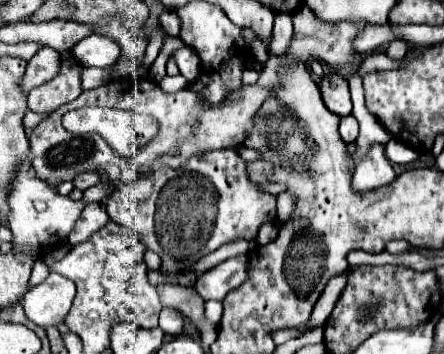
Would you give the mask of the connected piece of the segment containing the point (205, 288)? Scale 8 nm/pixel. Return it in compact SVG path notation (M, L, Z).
M245 256L229 258L203 272L195 282L195 290L199 292L199 296L203 300L223 300L227 292L231 292L235 286L241 286L243 278L247 278L243 262Z

